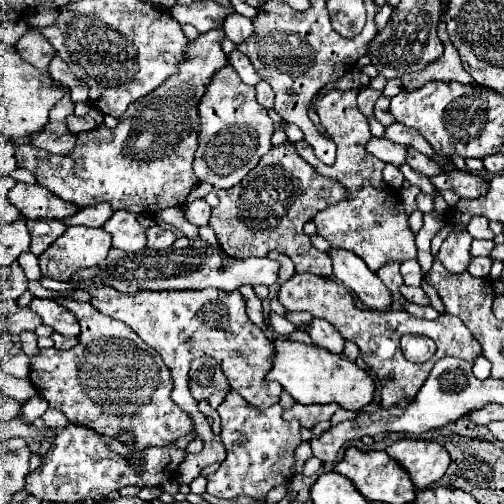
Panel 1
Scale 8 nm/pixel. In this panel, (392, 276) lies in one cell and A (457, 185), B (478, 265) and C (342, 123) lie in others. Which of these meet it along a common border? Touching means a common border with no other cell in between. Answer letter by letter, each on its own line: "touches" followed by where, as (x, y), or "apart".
A: apart
B: apart
C: touches (387, 263)

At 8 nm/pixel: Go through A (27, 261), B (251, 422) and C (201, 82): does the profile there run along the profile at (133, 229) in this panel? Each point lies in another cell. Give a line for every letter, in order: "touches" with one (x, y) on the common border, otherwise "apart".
A: apart
B: apart
C: touches (127, 210)

